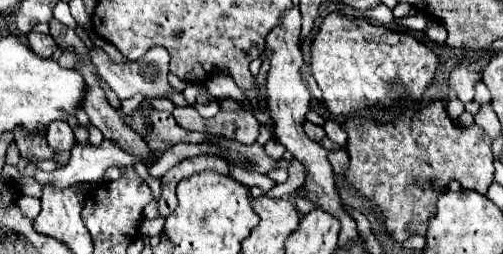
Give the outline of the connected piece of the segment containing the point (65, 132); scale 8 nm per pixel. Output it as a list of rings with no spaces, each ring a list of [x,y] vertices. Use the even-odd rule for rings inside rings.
[[[52,122],[46,130],[46,140],[54,152],[68,152],[74,146],[74,132],[66,122]]]

